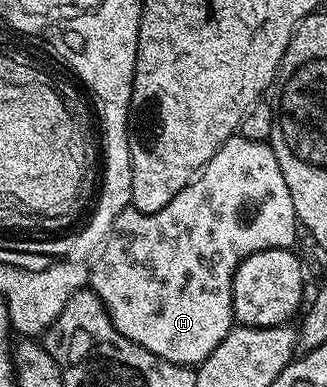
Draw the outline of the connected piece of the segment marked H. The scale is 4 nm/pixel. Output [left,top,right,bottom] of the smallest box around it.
[89,133,297,368]

